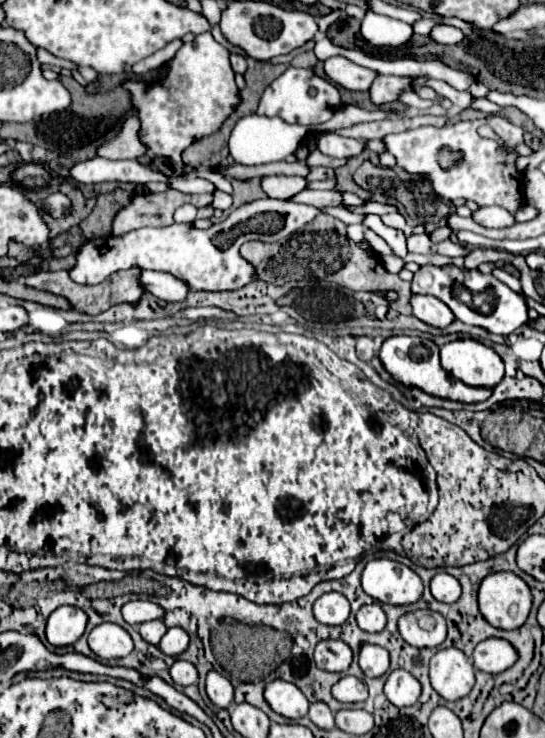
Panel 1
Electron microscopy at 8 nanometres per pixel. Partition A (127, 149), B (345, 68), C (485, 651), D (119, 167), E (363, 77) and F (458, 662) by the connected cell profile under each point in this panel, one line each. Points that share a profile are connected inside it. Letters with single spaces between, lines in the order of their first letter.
A
B E
C
D
F

